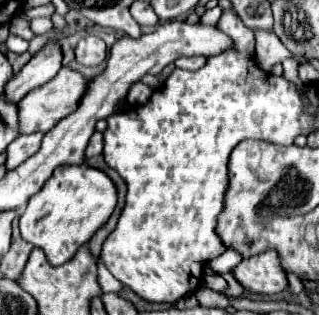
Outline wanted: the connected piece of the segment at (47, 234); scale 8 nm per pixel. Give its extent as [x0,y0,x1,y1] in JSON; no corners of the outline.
[20,167,118,267]

